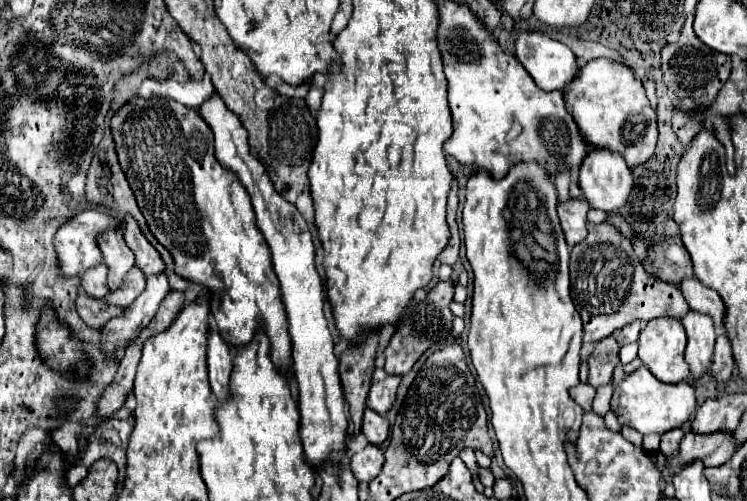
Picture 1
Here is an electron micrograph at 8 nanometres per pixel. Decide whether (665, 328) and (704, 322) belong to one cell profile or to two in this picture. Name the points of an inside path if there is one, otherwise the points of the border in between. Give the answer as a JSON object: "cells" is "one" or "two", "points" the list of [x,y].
{"cells":"two","points":[[681,320],[683,328],[686,330],[687,335],[685,360],[686,363],[689,365],[690,380]]}

